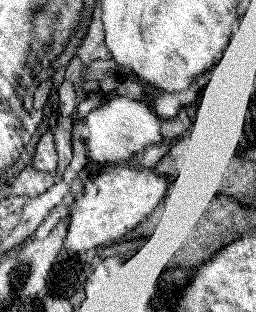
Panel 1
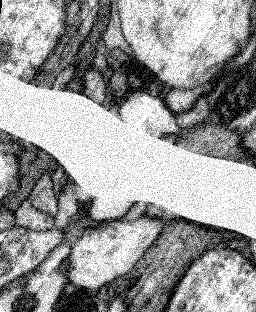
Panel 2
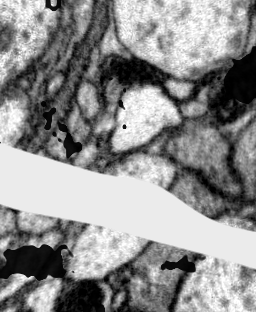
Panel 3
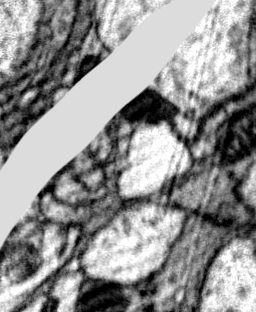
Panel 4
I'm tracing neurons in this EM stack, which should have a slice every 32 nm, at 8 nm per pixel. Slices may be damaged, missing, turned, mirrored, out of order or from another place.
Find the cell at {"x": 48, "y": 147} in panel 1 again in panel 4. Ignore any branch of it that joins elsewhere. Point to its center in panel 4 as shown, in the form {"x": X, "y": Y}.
{"x": 67, "y": 190}

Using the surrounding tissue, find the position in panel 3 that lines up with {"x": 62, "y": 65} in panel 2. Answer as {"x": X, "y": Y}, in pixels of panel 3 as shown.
{"x": 60, "y": 65}

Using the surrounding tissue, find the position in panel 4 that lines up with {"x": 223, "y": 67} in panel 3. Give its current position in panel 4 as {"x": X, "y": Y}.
{"x": 227, "y": 98}

